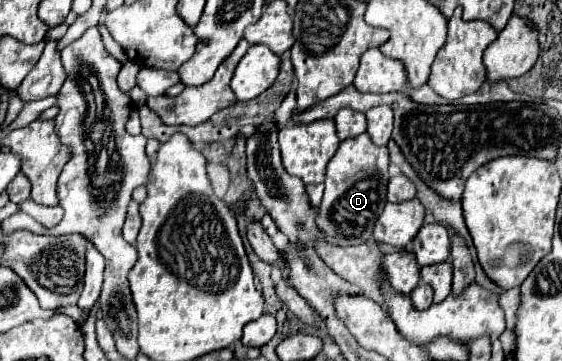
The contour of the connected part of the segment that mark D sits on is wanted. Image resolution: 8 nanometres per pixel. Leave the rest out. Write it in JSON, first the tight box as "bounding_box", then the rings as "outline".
{"bounding_box":[317,133,389,247],"outline":[[[367,133],[347,139],[339,145],[337,153],[327,165],[325,193],[317,211],[317,227],[325,241],[339,247],[353,247],[365,243],[373,233],[373,223],[385,207],[385,183],[389,179],[389,151],[387,147],[377,147]]]}

